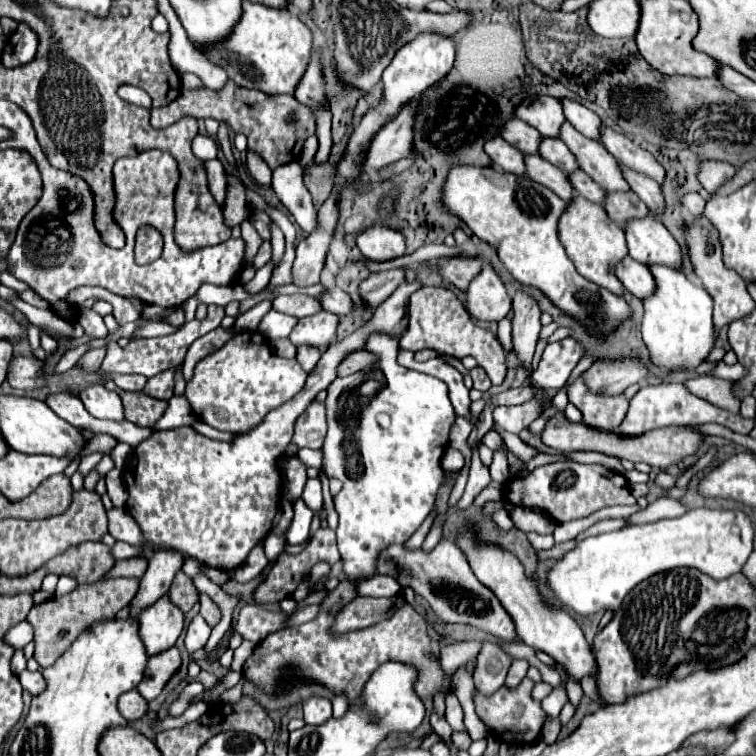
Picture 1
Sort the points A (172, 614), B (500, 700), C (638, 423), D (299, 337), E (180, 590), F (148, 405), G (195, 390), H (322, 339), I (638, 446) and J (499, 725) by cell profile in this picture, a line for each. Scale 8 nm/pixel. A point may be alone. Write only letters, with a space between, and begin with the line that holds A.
A
B J
C
D H
E
F
G
I

